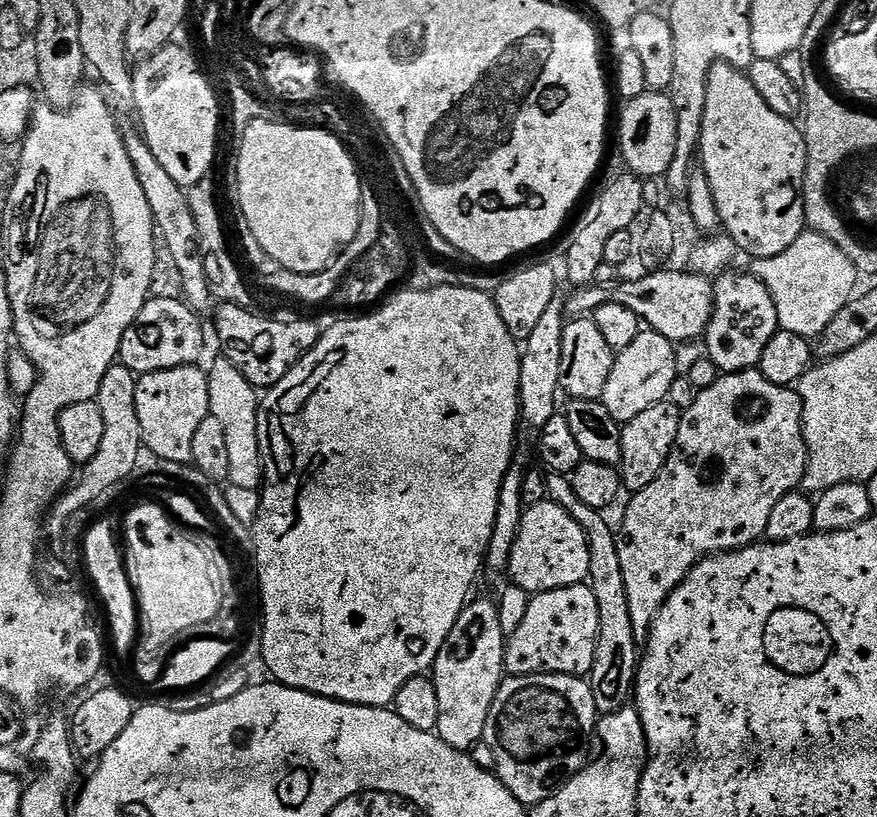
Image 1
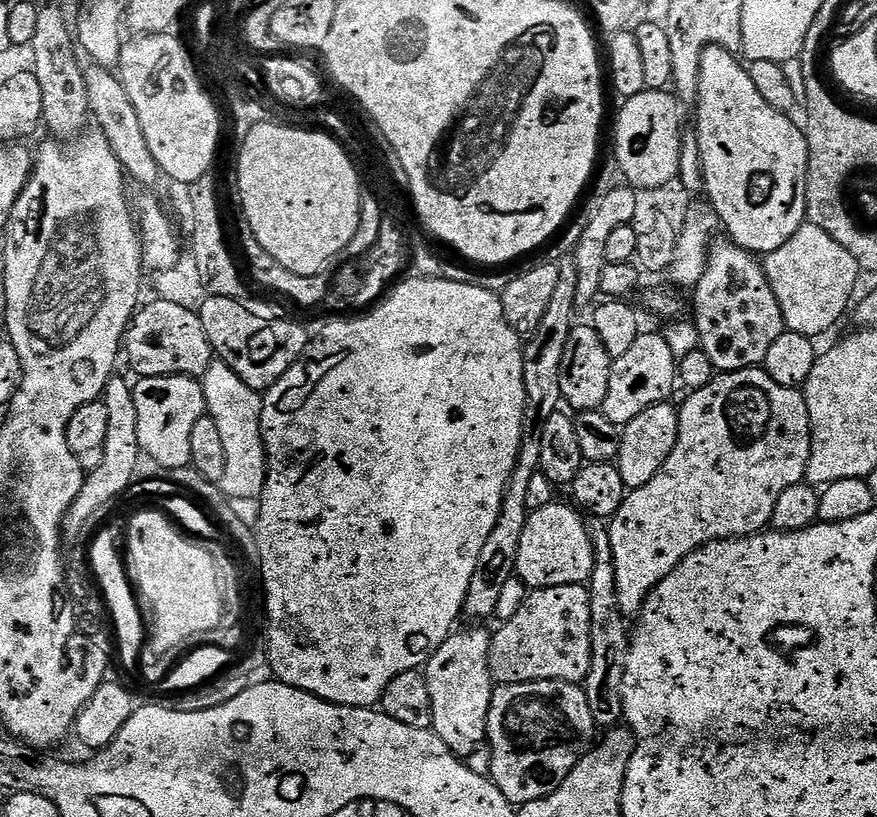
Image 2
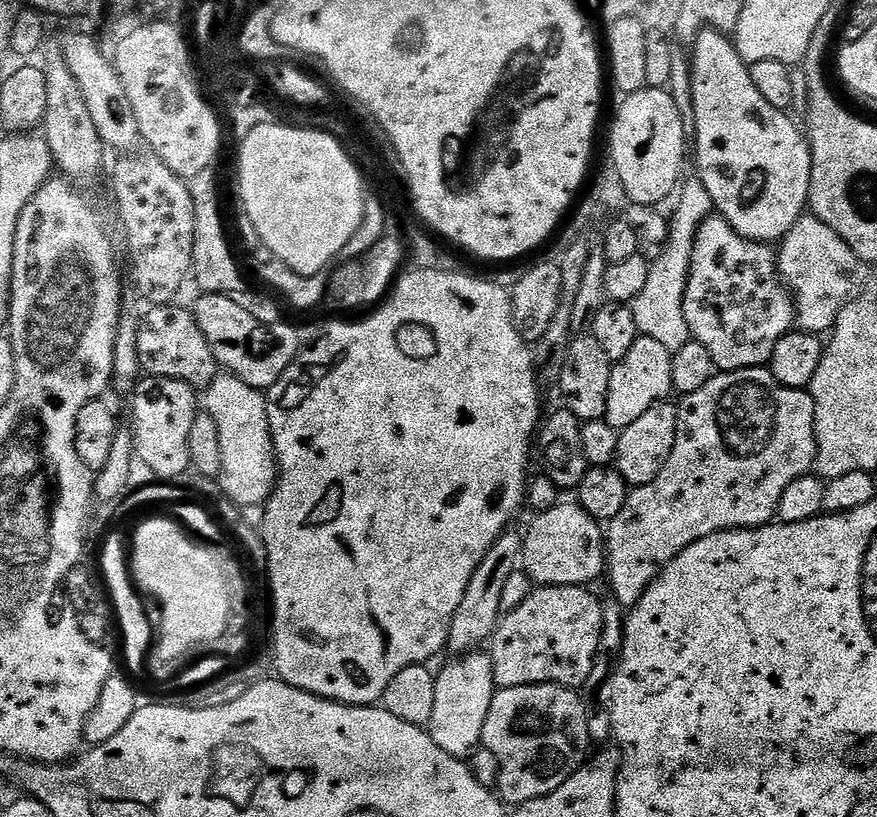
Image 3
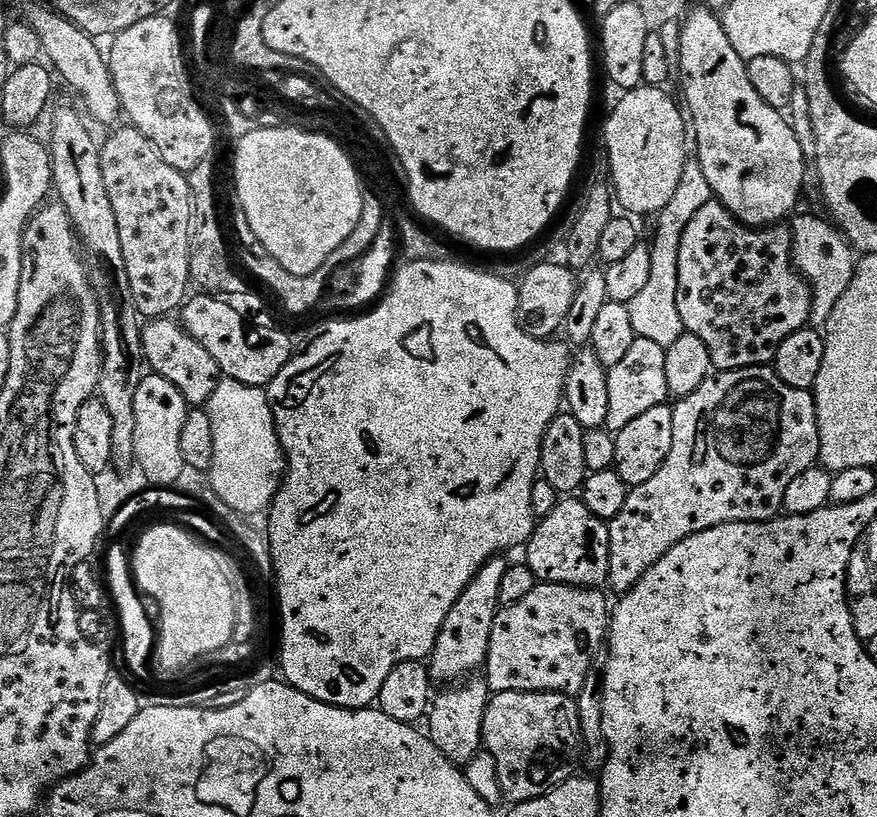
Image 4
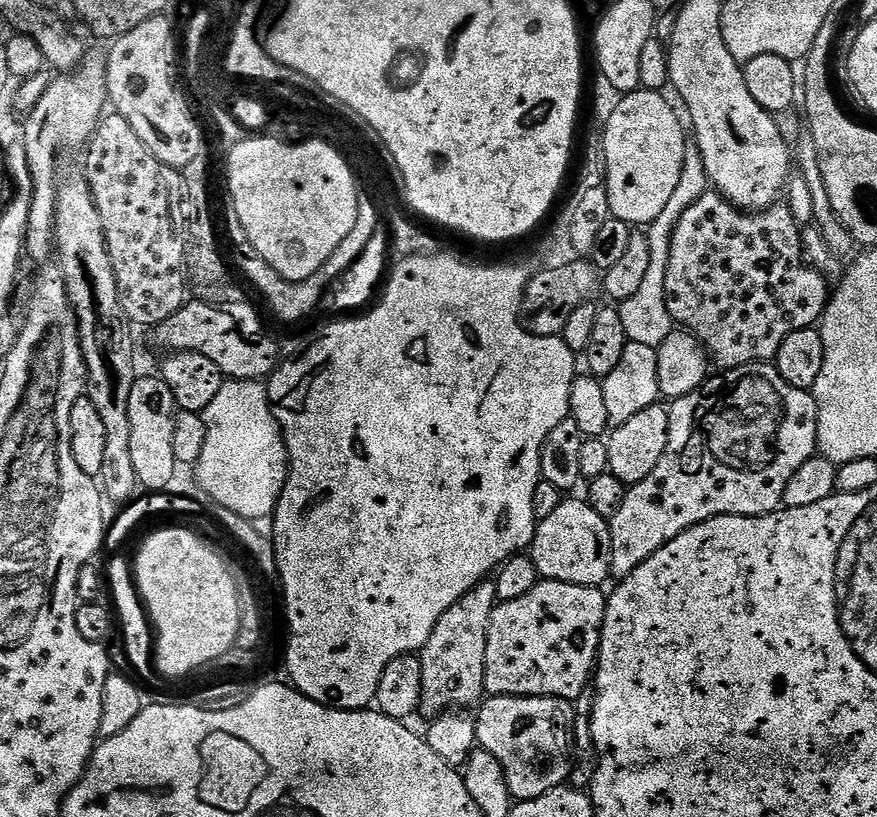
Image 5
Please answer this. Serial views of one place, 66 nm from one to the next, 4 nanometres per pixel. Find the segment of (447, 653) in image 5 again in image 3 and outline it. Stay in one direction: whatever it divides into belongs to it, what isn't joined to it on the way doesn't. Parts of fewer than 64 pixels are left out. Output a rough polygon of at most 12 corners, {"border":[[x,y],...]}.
{"border":[[505,530],[478,562],[450,622],[449,653],[483,649],[502,619],[521,533]]}

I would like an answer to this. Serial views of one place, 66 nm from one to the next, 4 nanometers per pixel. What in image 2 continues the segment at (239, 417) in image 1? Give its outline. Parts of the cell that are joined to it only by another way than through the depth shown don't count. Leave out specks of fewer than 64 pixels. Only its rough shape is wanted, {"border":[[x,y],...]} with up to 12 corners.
{"border":[[218,358],[202,378],[229,500],[268,477],[261,393]]}

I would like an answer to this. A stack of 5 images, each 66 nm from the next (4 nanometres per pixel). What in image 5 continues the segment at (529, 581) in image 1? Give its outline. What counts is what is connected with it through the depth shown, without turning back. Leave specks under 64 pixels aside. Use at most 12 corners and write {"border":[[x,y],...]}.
{"border":[[561,499],[530,555],[541,577],[600,588],[612,576],[609,521]]}

